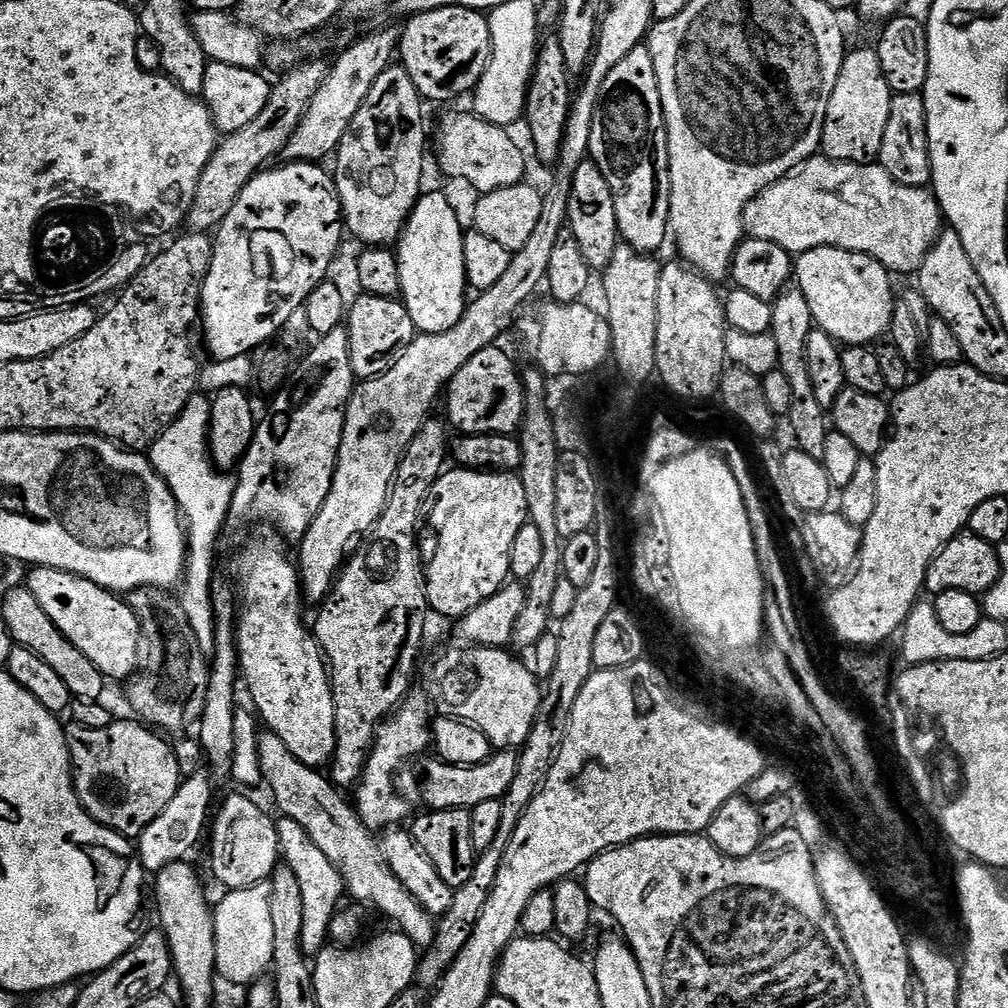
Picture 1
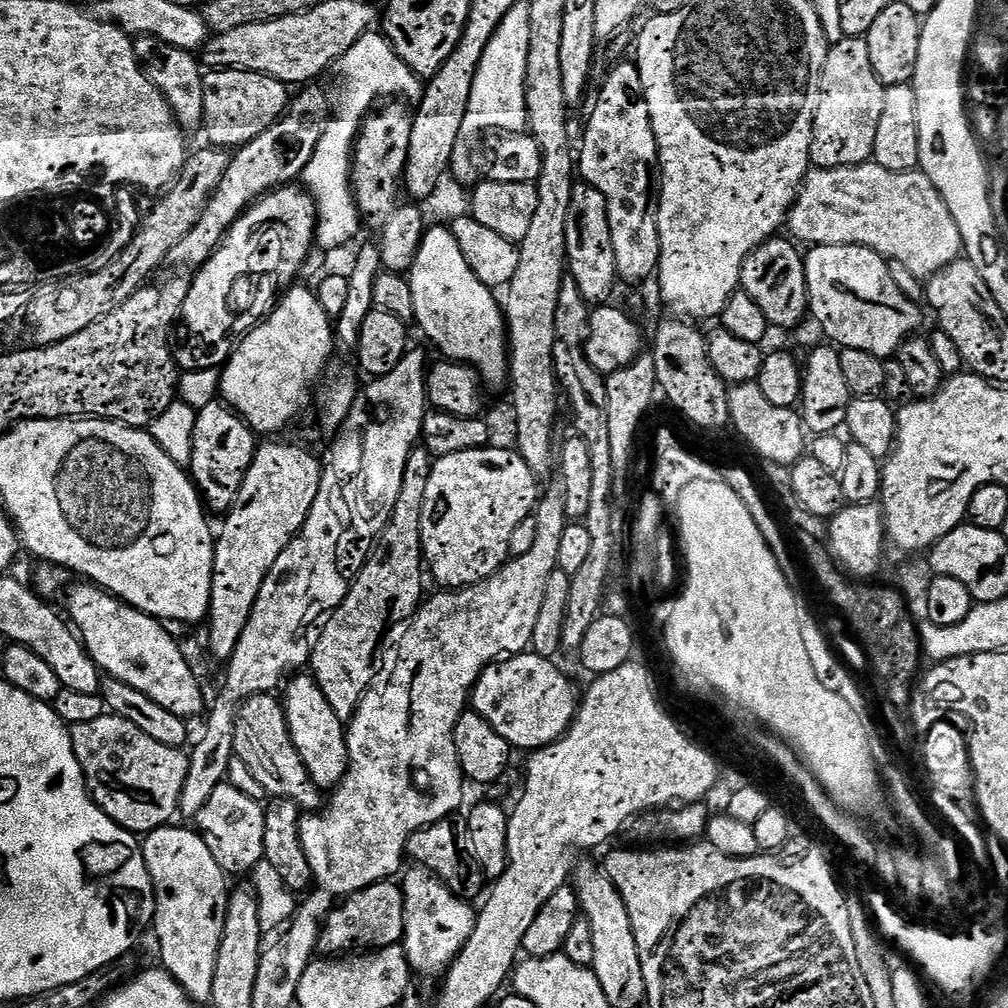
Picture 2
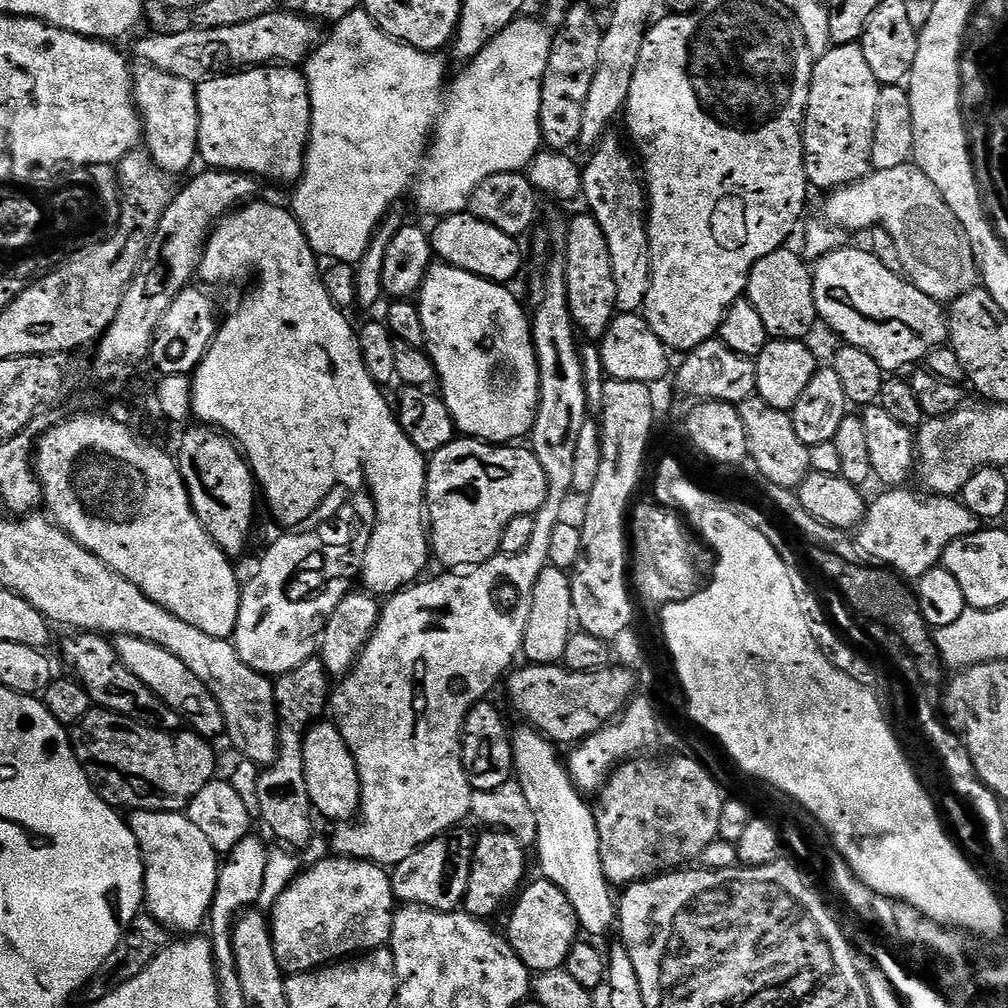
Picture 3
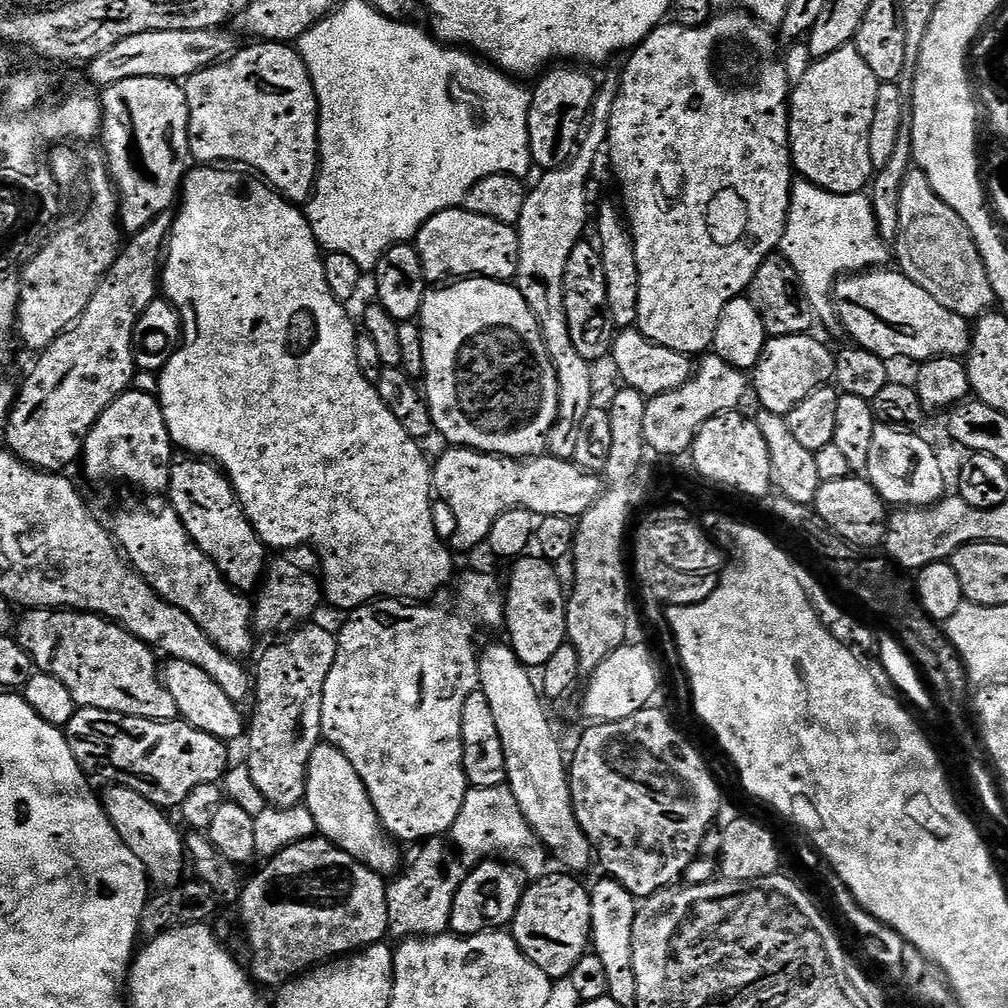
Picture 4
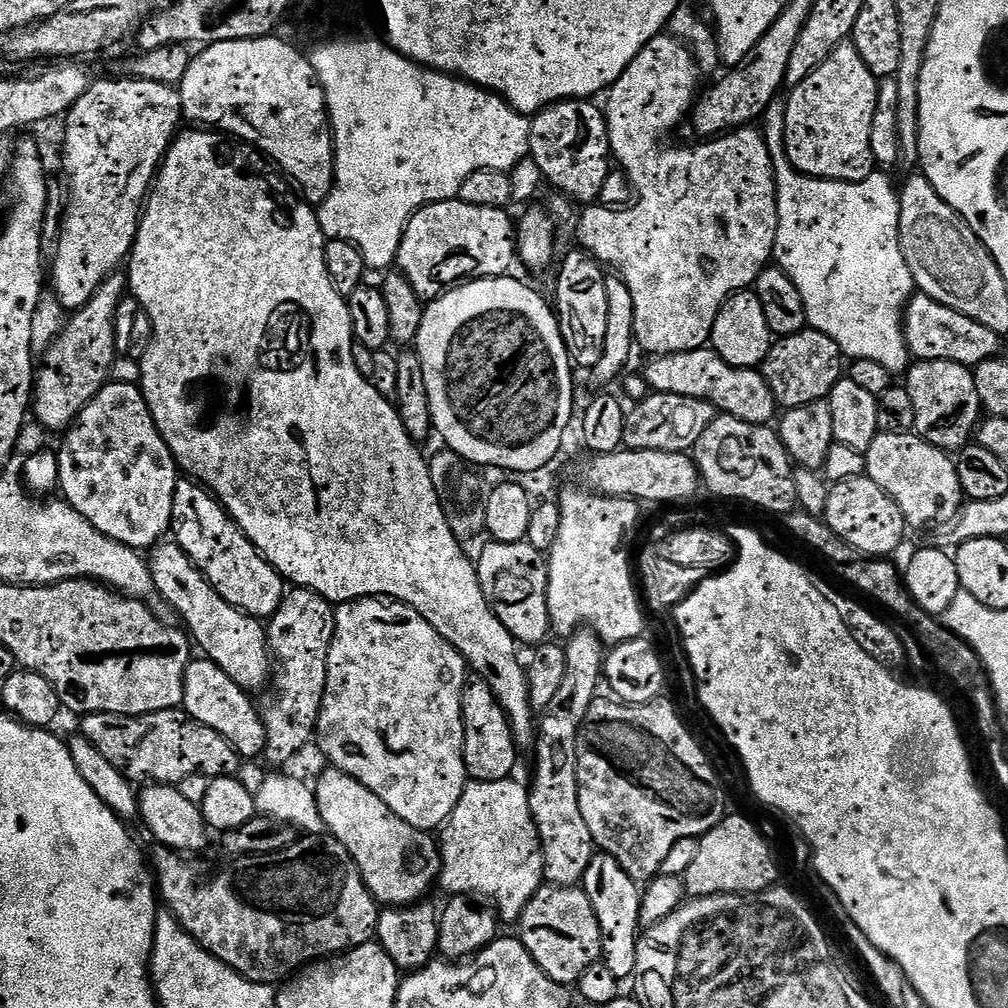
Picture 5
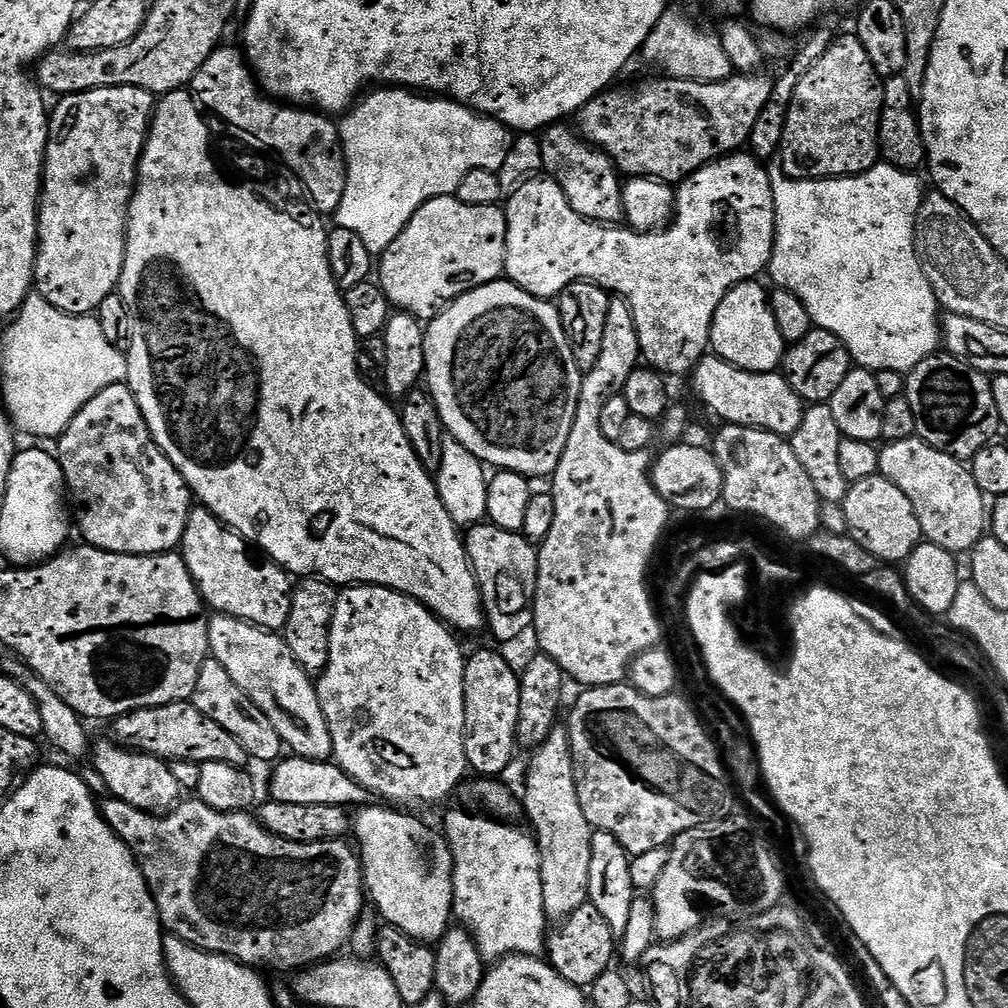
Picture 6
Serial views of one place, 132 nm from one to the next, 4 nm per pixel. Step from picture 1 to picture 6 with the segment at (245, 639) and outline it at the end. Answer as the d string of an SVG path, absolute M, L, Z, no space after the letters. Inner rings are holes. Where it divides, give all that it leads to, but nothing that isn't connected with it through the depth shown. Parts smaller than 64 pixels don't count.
M379 806L361 807L354 816L354 836L356 832L355 843L358 845L358 855L360 857L360 867L364 869L364 887L367 895L376 903L376 908L385 916L387 923L391 927L402 930L408 936L412 936L421 942L438 942L448 931L450 925L454 920L454 913L452 910L452 851L448 849L447 839L439 831L431 832L422 821L416 816L407 816L407 811L397 810L392 806Z

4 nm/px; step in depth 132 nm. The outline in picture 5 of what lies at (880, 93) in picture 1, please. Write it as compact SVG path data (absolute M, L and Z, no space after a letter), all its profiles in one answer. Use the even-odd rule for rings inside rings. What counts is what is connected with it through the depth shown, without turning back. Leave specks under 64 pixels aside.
M851 42L840 44L810 78L787 93L782 143L788 161L804 176L817 180L856 184L866 179L874 171L870 126L874 126L879 89L880 80L870 74L862 54Z

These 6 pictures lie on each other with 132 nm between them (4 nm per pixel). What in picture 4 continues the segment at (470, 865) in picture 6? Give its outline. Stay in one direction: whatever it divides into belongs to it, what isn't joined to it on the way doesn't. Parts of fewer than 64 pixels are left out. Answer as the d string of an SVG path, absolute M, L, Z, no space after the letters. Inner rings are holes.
M507 786L469 787L466 798L462 802L462 810L452 827L450 840L465 857L499 858L515 864L528 878L549 875L550 853L526 822L522 810L518 806L518 798L514 798L511 788Z

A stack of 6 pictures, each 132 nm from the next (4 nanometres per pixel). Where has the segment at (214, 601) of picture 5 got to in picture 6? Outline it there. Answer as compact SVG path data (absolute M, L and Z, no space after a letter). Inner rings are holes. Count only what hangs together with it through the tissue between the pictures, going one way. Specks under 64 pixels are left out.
M213 615L208 621L208 650L211 659L222 662L230 678L270 718L278 738L291 755L307 760L328 760L332 756L330 730L318 702L313 677L290 654L283 635L255 628L233 616Z

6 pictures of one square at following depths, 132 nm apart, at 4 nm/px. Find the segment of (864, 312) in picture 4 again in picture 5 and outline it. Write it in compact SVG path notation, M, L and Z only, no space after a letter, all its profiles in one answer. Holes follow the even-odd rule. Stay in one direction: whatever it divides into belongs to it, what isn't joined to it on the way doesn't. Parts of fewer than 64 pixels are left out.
M923 294L913 295L904 313L904 337L908 340L908 351L917 361L949 360L959 364L975 366L995 360L1001 355L1001 333L990 330L974 318L966 318L966 314L958 314L958 310L950 310L942 306L934 298Z

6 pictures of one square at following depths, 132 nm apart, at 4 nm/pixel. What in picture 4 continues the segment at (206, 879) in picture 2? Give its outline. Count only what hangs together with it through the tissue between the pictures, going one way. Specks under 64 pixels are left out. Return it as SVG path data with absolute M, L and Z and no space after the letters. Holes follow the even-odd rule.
M109 783L105 792L102 792L102 803L114 830L134 850L134 858L142 862L142 866L147 870L153 885L175 886L181 883L180 875L186 868L186 840L178 829L172 825L172 820L165 809L159 808L154 802L142 798L134 790L130 790L121 784Z

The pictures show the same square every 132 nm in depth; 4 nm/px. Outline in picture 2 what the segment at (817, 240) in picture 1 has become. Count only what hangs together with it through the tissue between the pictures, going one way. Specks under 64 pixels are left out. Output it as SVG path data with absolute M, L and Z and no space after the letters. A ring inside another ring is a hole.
M874 162L853 168L816 168L809 171L796 194L796 203L788 213L786 228L804 246L857 244L869 248L887 261L893 260L906 266L906 270L918 278L930 277L950 266L961 259L964 250L958 222L954 222L954 214L950 214L942 194L925 172L891 172Z

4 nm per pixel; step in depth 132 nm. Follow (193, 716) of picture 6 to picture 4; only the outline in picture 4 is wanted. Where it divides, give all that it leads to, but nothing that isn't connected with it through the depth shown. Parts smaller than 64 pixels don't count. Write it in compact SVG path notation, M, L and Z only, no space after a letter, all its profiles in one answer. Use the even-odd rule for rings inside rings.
M77 707L74 718L70 718L66 725L66 735L74 758L89 777L96 778L96 775L100 775L104 782L126 786L165 810L179 809L186 802L186 798L190 798L190 790L195 790L198 786L220 784L230 769L229 745L214 738L214 734L206 734L179 718L147 720L141 716Z

